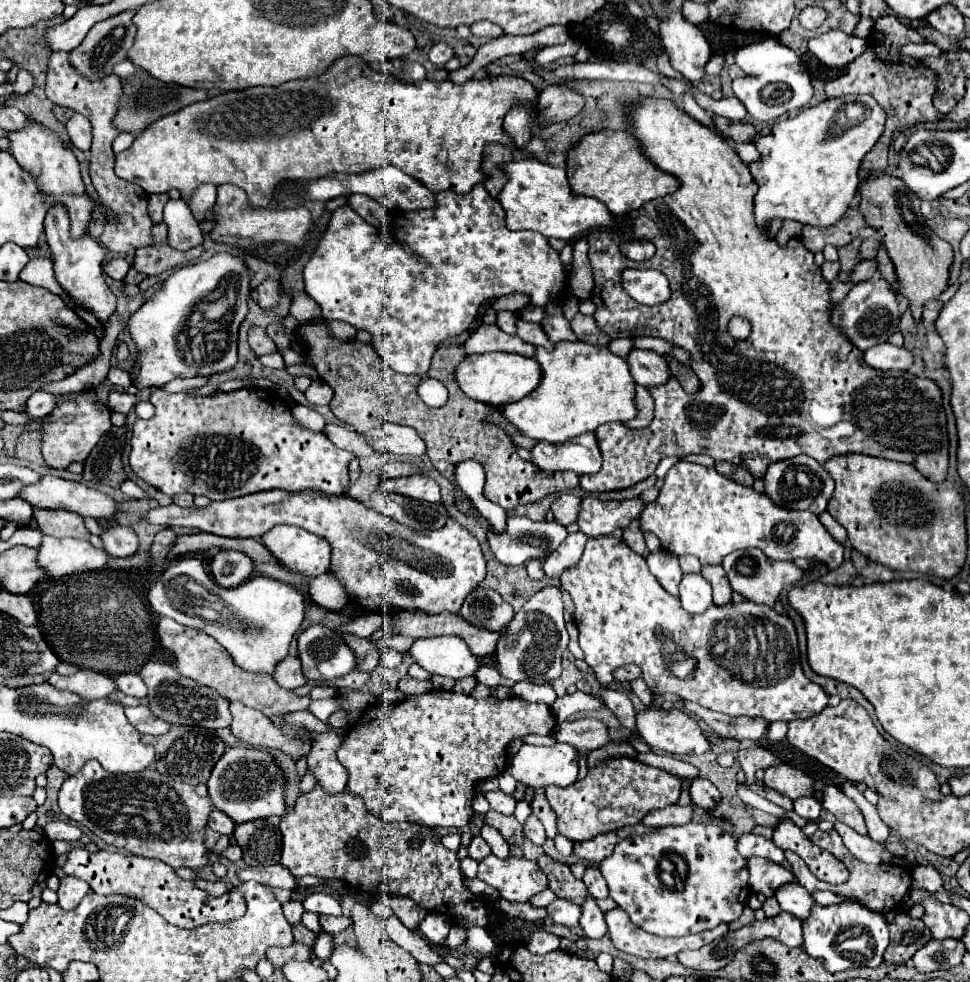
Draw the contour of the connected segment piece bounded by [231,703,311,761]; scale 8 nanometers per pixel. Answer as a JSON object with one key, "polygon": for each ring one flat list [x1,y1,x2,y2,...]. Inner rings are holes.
{"polygon":[[231,703,231,713,231,733,251,747,277,749,295,761,299,757,305,757,311,749,311,735,305,735,305,741,285,737,281,733,281,727,273,725,269,717,263,715,259,709,245,707,241,703]]}

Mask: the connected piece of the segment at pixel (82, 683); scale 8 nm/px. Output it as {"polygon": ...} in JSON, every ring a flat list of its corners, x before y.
{"polygon":[[79,669,71,677,63,677,63,675,53,673,49,677,49,683,59,691,69,691,69,693,79,695,85,701,103,699,103,697,109,697,111,693,117,691,117,683,113,677,109,677,105,673,91,671,91,669]]}

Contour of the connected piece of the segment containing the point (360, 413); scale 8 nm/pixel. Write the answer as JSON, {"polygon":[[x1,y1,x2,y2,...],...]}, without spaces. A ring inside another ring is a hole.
{"polygon":[[281,317,279,325,283,327,289,341,299,341,305,345,307,365,315,367,319,377,323,381,327,381,327,385,333,389,335,395,333,395,333,401,329,403,329,407,337,419,351,425,357,433,365,433,367,429,373,429,375,425,383,425,383,423,409,425,417,431,417,435,427,445,427,453,429,453,433,467,447,481,451,481,453,487,457,489,457,493,453,493,455,507,461,513,465,513,467,517,475,519,477,509,475,509,473,501,465,493,459,491,457,481,455,481,455,467,467,459,473,459,483,465,485,475,487,475,483,495,489,501,503,507,507,513,513,513,521,505,537,503,537,501,545,499,547,495,553,495,553,493,559,493,559,491,579,485,579,477,573,471,547,473,547,471,539,469,535,463,523,461,517,455,517,447,515,447,513,439,499,425,489,421,493,407,467,397,459,389,459,383,455,379,455,371,457,371,457,365,467,357,467,351,463,345,441,347,433,355,433,363,429,367,427,377,439,379,449,391,449,401,443,407,433,409,433,407,427,407,417,393,417,385,421,383,421,379,419,377,405,377,405,375,399,375,393,369,389,369,389,365,385,365,385,361,381,361,381,355,377,353,377,349,371,343,363,343,357,339,343,341,343,339,335,337,329,329,329,321,325,321,325,319,311,321,311,323,299,323,295,329,289,329,283,325,283,317],[341,365,351,365,355,371,355,377,341,379,339,377]]}

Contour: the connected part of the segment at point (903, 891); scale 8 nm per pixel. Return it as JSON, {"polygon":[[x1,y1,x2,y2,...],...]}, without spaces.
{"polygon":[[833,829,833,831,817,831,813,837,811,837,811,843,819,845,821,849,827,849,829,853,833,853,839,861,843,861,849,869,849,881,843,883,843,885,829,885,829,883,823,883,819,881,817,877,813,877,809,873,809,867,801,861,801,857,797,857,797,853,793,851,785,851,785,859,791,863,791,871,793,875,797,877,797,881,809,891,817,891,817,889,823,889,823,891,833,891,835,895,841,895,841,897,847,897,847,899,853,899,853,901,859,901,863,907,871,909,871,911,877,911,877,913,889,913,889,911,895,911,897,905,901,903,901,899,909,893,911,889,911,873,901,867,901,865,895,865,895,863,885,863,883,865,867,865,863,861,859,861,857,857,853,857,849,853,849,849,843,845,843,839,841,835]]}

